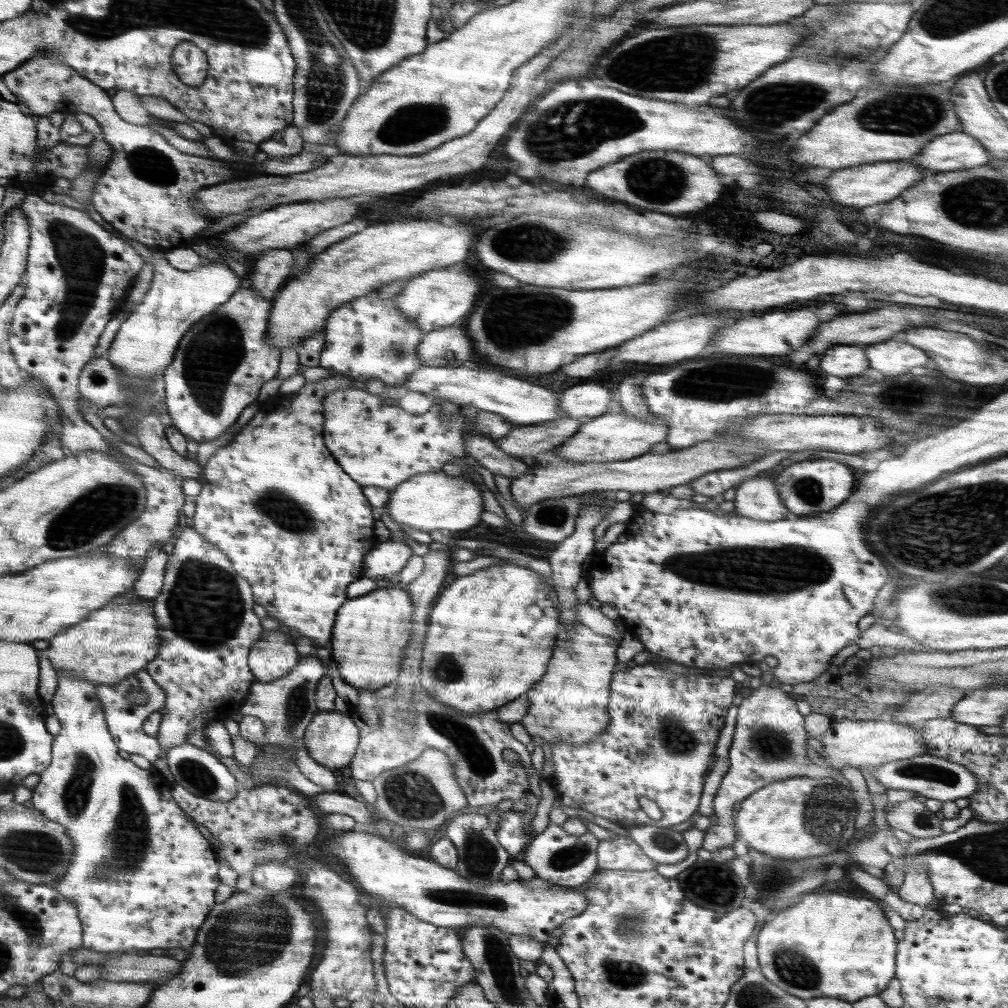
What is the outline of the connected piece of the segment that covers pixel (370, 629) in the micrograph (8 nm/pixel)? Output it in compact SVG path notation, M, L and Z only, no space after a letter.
M401 583L396 586L378 587L372 592L368 592L356 598L348 598L347 602L344 603L343 606L338 610L338 616L340 616L340 618L335 620L336 628L334 628L333 631L334 634L331 638L332 646L330 649L331 658L335 661L342 679L344 679L348 685L351 685L357 690L370 690L371 692L375 692L376 690L381 689L382 686L386 686L386 684L390 685L390 682L392 682L396 676L399 676L400 671L403 670L403 662L404 659L407 658L406 648L410 646L412 632L414 631L414 614L415 605L414 601L412 600L411 593L408 592L406 586Z

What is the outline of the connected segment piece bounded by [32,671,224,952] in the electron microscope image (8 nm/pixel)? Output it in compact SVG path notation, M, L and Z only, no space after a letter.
M66 671L58 672L59 685L56 694L50 704L53 706L55 716L62 722L62 733L55 738L54 756L52 766L48 767L41 776L41 781L34 789L33 806L46 814L51 820L59 821L68 827L72 839L76 843L76 856L68 874L63 877L56 888L60 889L68 899L76 901L80 909L80 918L84 923L84 947L98 952L114 952L114 950L154 950L154 948L182 948L191 949L196 946L198 932L203 930L204 922L208 922L208 916L214 911L220 886L223 880L220 876L219 855L212 841L205 835L203 827L190 817L178 804L173 796L173 783L156 767L145 770L136 766L130 759L120 756L120 748L114 735L111 733L110 725L107 720L107 709L104 707L103 700L100 699L99 686L92 680L85 680L79 676L73 676Z

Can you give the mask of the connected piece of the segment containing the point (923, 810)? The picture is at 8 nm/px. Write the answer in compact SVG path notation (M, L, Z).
M914 798L896 803L887 812L886 819L888 825L904 830L914 838L937 837L944 833L935 812Z

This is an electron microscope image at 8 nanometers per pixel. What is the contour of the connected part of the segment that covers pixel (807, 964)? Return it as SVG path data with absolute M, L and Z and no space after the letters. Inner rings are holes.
M852 892L804 895L804 902L782 910L772 922L768 922L757 932L760 971L778 988L784 988L786 992L792 992L792 996L800 996L804 1000L818 996L834 996L840 1000L856 1002L858 998L882 992L894 978L894 958L898 959L896 944L899 942L882 908L876 902Z

